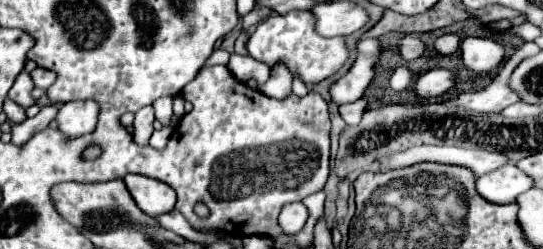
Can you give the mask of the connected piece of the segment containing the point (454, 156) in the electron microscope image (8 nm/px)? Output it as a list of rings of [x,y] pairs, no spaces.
[[[413,147],[407,151],[391,153],[381,159],[381,169],[397,169],[405,165],[413,165],[419,161],[437,161],[437,163],[453,163],[453,165],[465,165],[471,167],[477,177],[491,173],[505,165],[509,159],[507,155],[501,155],[499,151],[487,151],[487,149],[461,149],[461,147]]]

